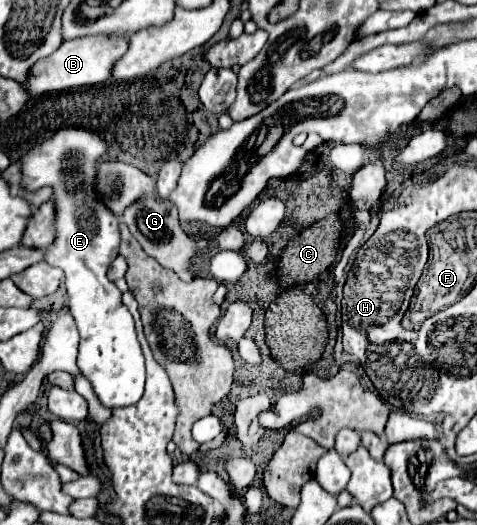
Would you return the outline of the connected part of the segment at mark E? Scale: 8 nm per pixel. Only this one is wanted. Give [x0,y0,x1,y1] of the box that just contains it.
[19,128,145,408]

